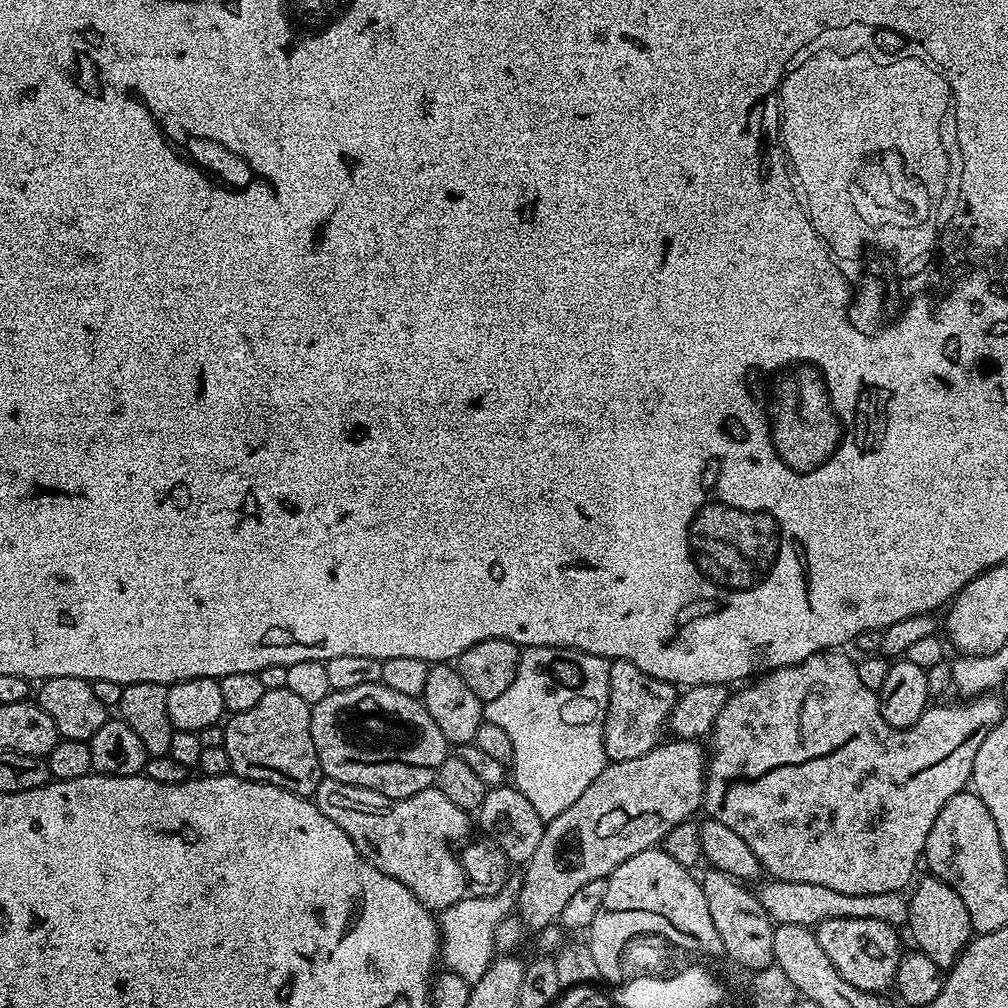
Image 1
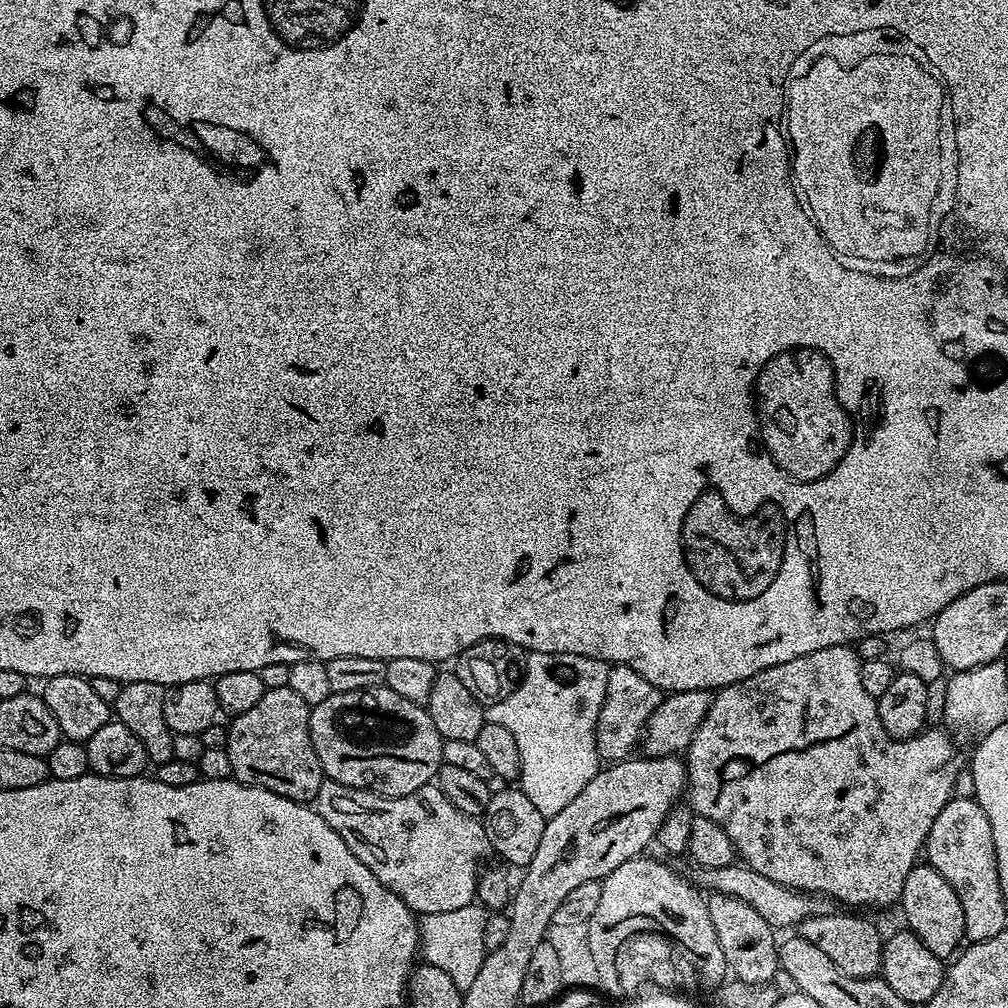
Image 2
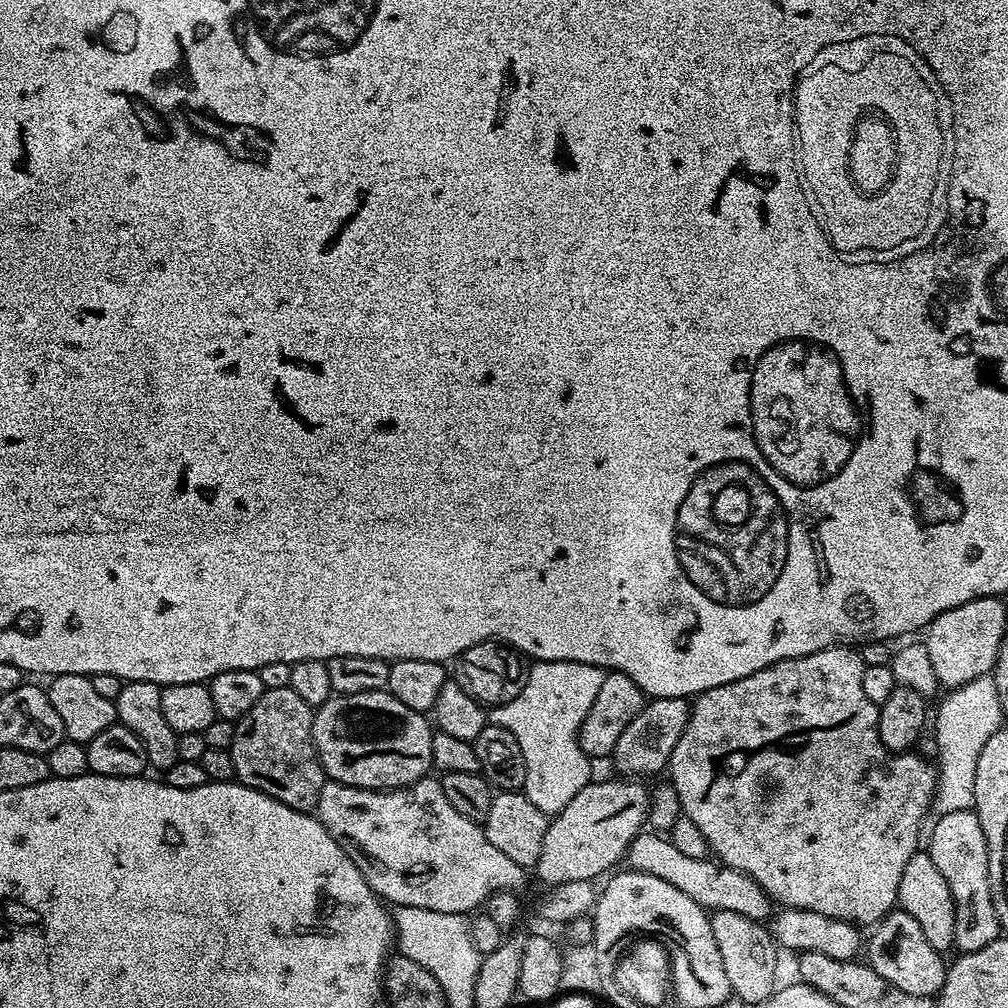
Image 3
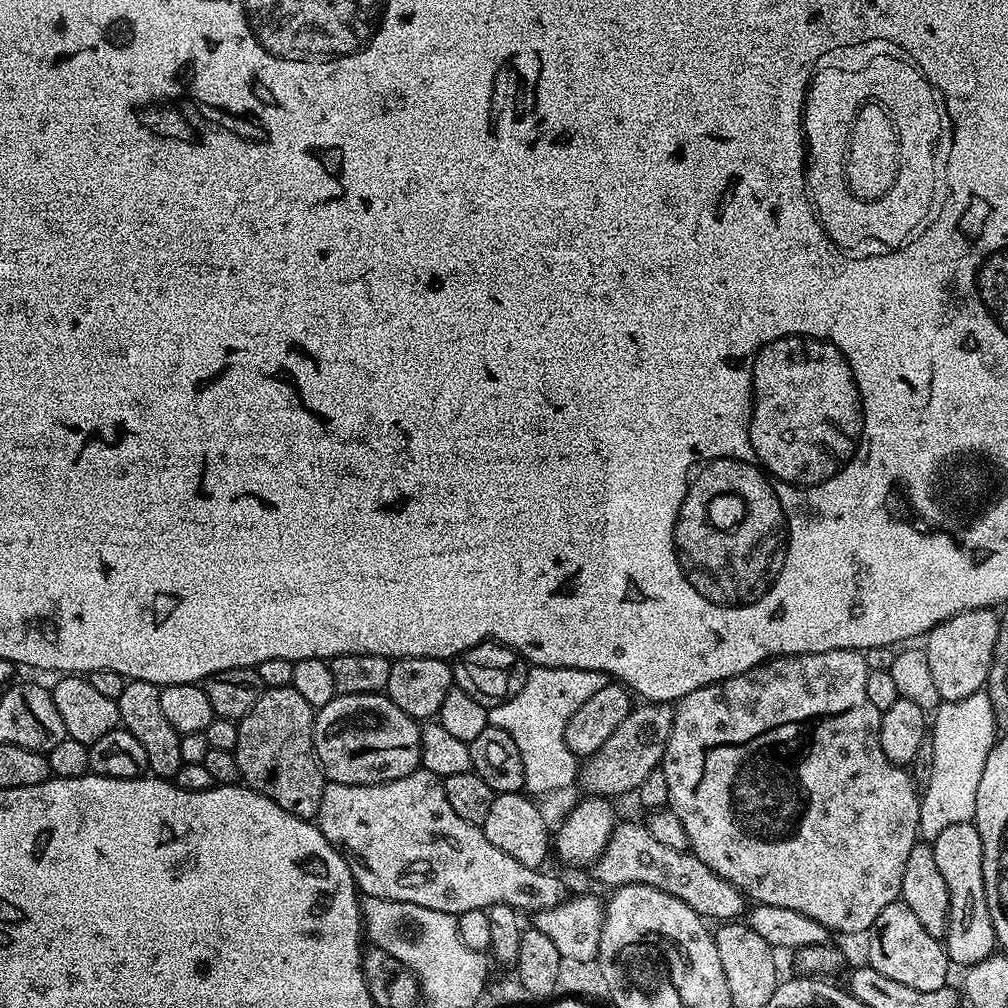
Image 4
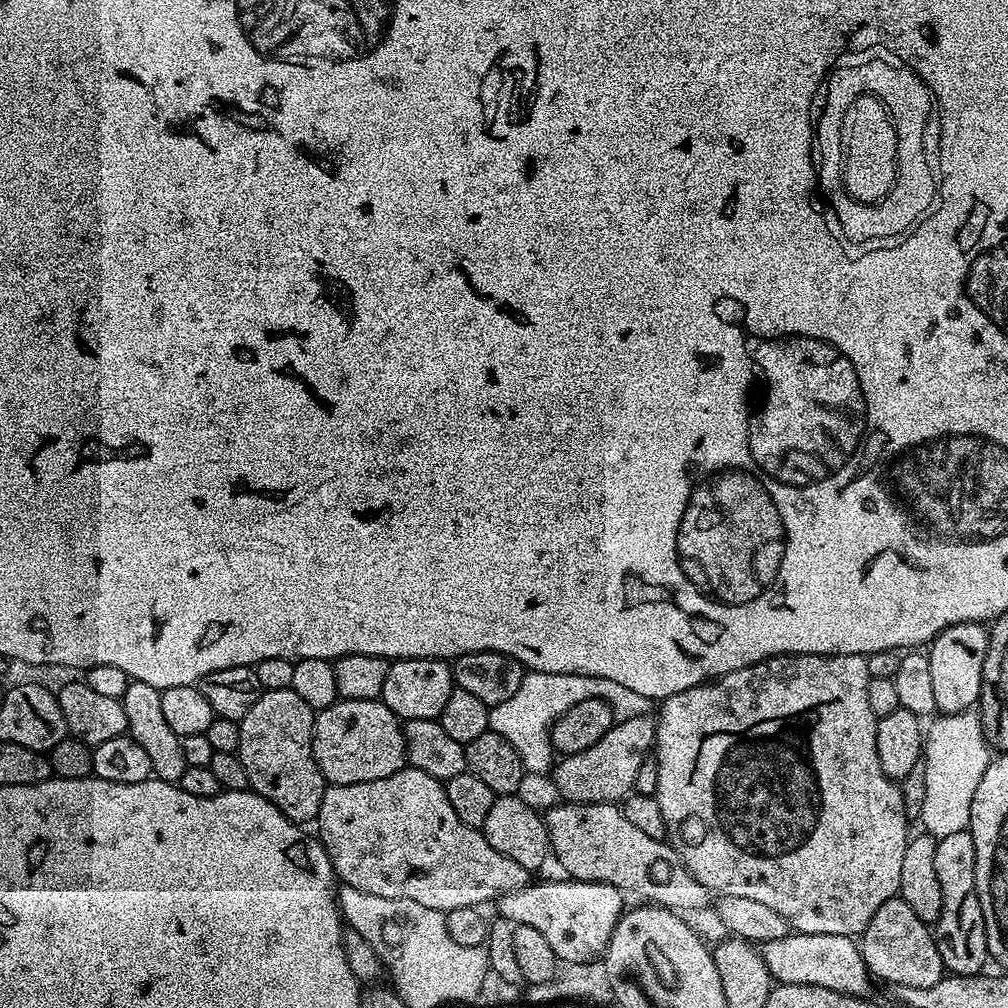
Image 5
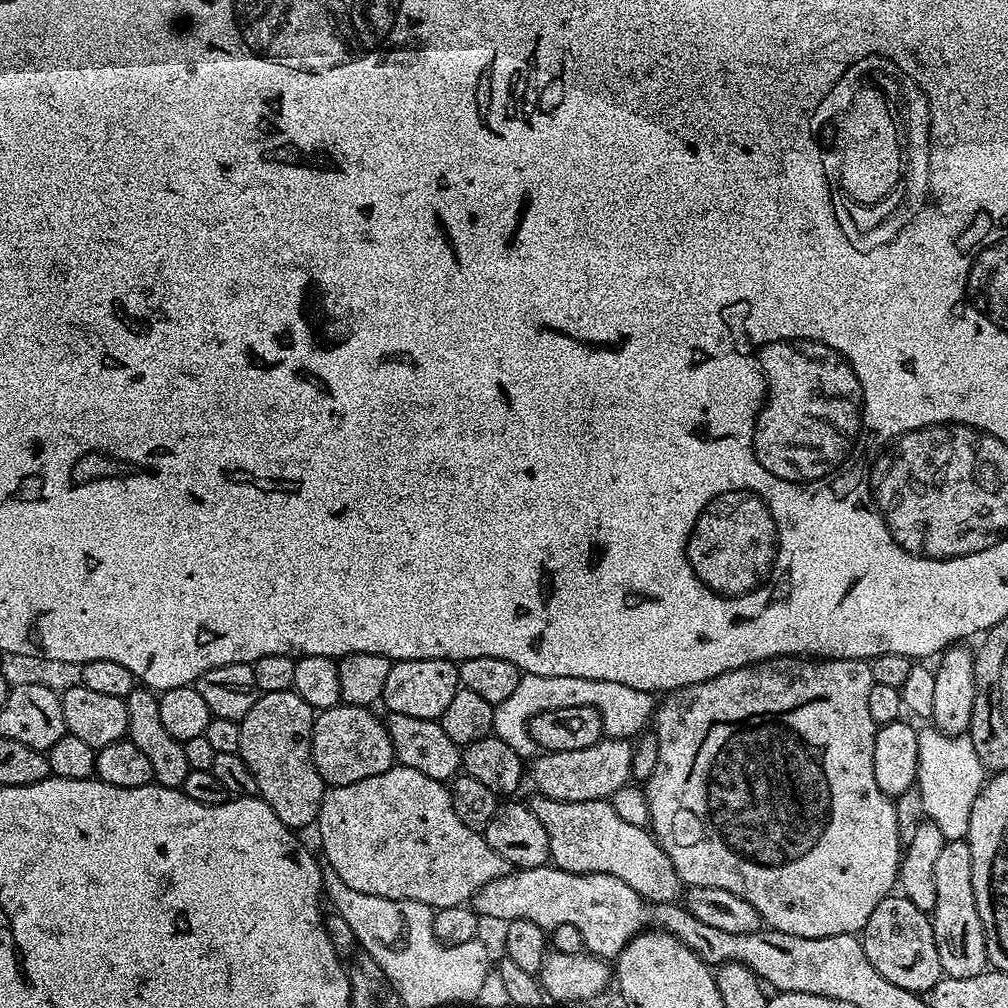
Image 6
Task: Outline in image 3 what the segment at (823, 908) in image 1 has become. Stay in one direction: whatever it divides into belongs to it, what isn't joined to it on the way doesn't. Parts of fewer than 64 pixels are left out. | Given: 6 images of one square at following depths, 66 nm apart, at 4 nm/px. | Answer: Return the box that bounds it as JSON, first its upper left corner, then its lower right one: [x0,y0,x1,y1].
[626,830,774,921]

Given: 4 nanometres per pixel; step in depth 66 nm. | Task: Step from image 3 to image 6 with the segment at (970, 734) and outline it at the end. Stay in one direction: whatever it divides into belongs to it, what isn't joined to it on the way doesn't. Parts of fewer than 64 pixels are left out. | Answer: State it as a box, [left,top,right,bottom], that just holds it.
[915,726,986,840]

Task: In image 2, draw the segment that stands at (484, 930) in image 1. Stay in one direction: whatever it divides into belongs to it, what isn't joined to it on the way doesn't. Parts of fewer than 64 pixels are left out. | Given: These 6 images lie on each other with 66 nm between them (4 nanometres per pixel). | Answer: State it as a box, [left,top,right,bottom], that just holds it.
[418,903,489,989]

